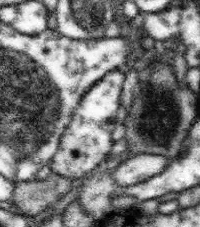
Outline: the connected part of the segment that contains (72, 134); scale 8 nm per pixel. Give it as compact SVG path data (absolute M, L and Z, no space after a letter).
M117 69L106 73L96 85L83 95L79 105L73 109L73 117L62 133L58 150L54 153L50 167L56 175L70 179L82 178L85 173L95 169L106 159L114 144L111 133L115 129L117 111L119 111L122 86L124 82L123 69Z

